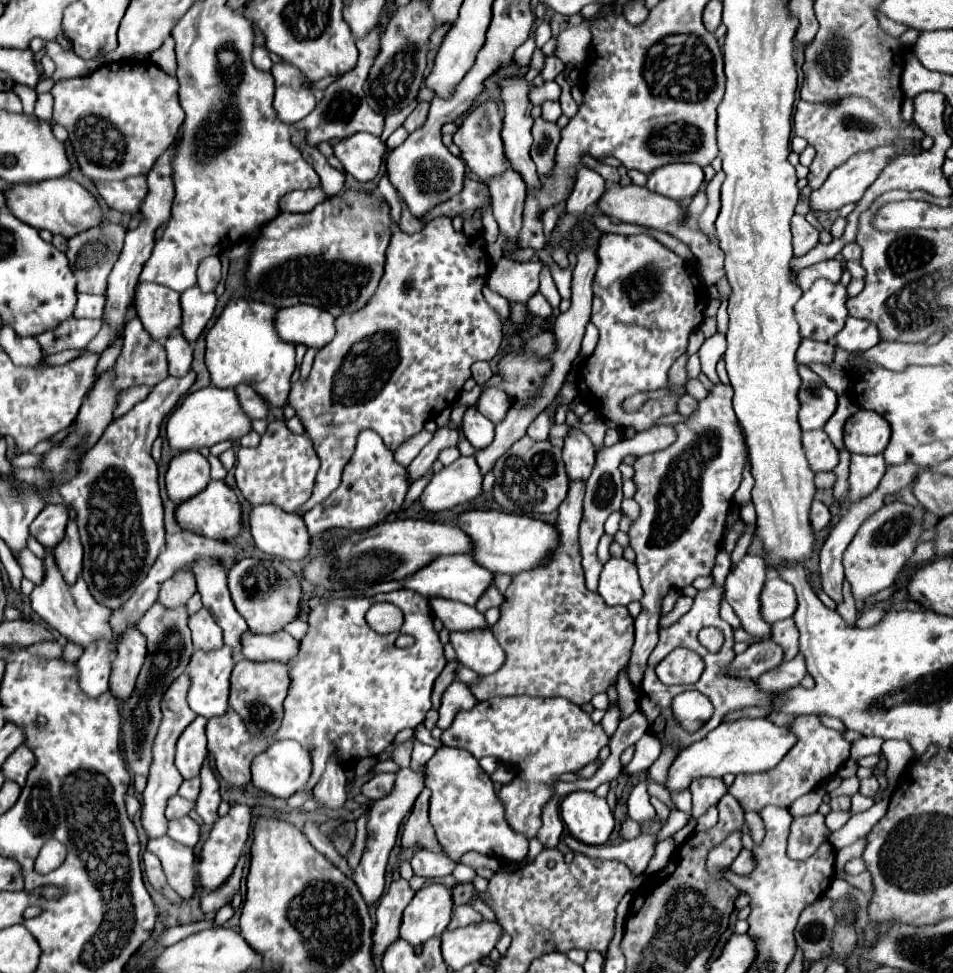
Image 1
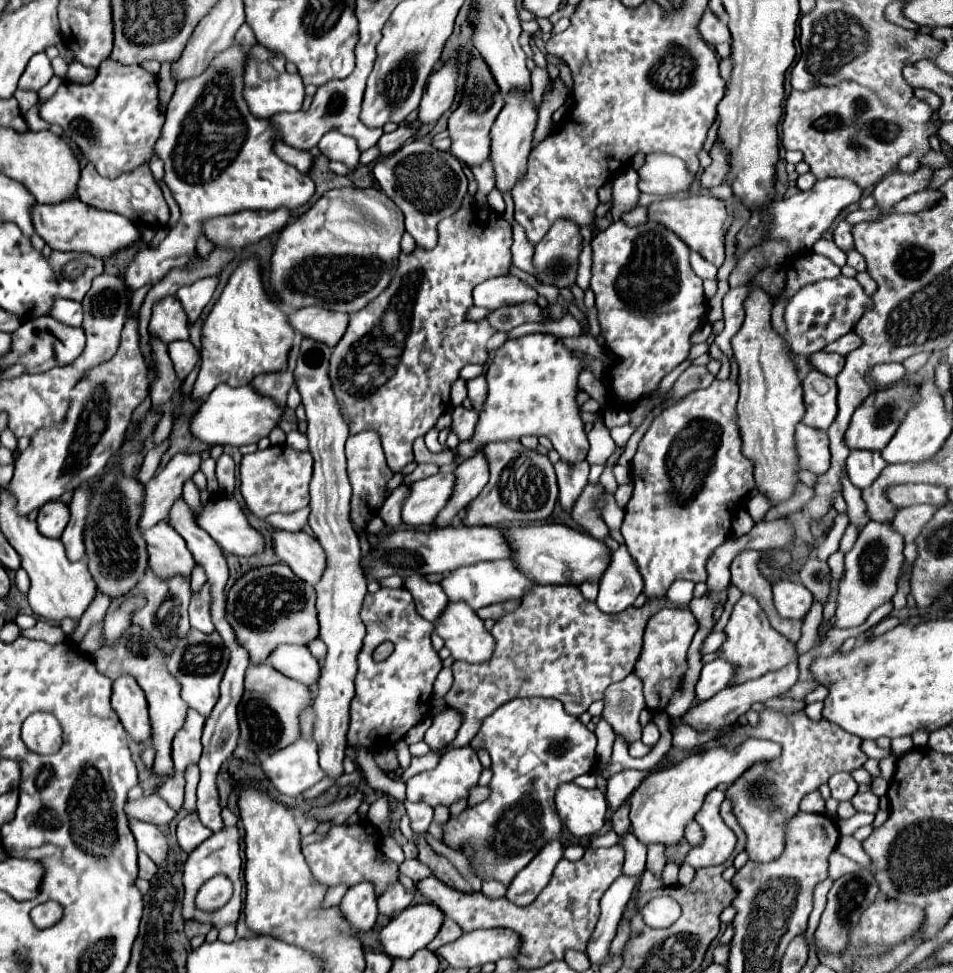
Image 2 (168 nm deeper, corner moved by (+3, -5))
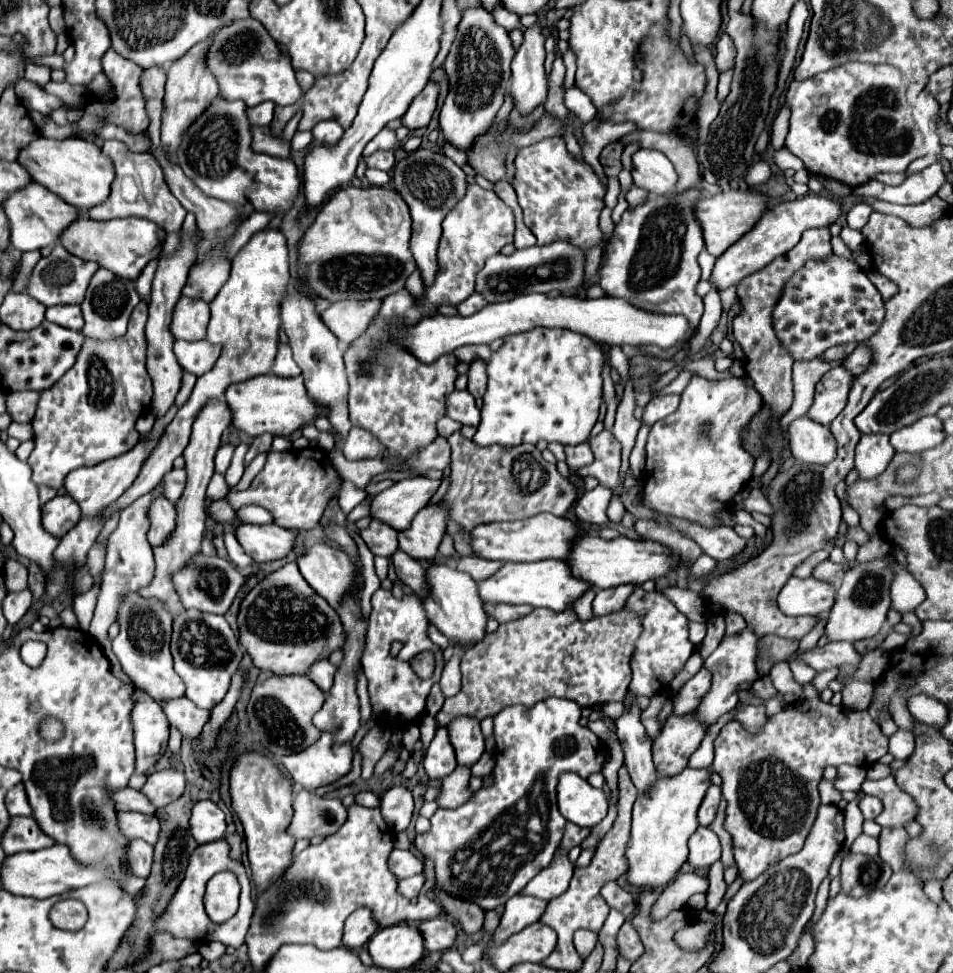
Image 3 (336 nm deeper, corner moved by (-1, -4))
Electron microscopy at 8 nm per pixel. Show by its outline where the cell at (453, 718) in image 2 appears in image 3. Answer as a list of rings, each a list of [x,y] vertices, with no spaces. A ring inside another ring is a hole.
[[[445,727],[437,729],[431,745],[427,747],[423,767],[425,767],[425,773],[429,775],[429,779],[443,779],[455,771],[457,761],[455,761],[453,745],[449,743],[449,735],[447,735]]]

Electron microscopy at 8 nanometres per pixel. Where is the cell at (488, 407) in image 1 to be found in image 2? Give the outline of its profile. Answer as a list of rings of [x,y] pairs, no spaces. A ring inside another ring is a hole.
[[[477,376],[473,380],[467,382],[467,390],[469,390],[469,400],[473,404],[473,408],[477,412],[481,412],[481,406],[485,404],[487,400],[487,382],[485,382],[485,376]]]

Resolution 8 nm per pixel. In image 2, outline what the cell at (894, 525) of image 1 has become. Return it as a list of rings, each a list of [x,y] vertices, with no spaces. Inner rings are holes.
[[[869,522],[861,530],[855,546],[845,554],[845,572],[839,580],[837,598],[837,628],[853,628],[865,622],[865,618],[883,602],[891,600],[897,590],[897,578],[903,568],[903,536],[893,524]]]

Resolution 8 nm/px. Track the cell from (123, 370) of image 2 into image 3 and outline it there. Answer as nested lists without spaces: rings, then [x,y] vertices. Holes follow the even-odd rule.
[[[139,303],[133,309],[127,333],[117,339],[85,339],[81,353],[77,355],[75,365],[49,389],[41,391],[33,425],[33,443],[35,449],[29,455],[27,463],[33,469],[33,481],[37,485],[51,485],[55,489],[63,487],[63,479],[69,471],[77,467],[91,467],[101,461],[123,455],[139,443],[139,431],[135,429],[137,419],[145,413],[147,405],[153,397],[153,385],[145,367],[147,343],[145,343],[145,319],[147,319],[147,303]]]

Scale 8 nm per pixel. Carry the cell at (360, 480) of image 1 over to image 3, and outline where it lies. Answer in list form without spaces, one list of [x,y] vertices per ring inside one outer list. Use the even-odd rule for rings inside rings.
[[[353,427],[343,441],[343,455],[347,459],[375,459],[381,455],[381,449],[379,439],[361,427]]]

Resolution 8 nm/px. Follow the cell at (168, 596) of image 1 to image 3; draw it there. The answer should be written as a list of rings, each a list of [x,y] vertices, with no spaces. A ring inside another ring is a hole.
[[[157,495],[149,507],[149,523],[151,529],[147,533],[147,541],[151,547],[161,545],[175,529],[175,507],[165,499],[165,495]]]

